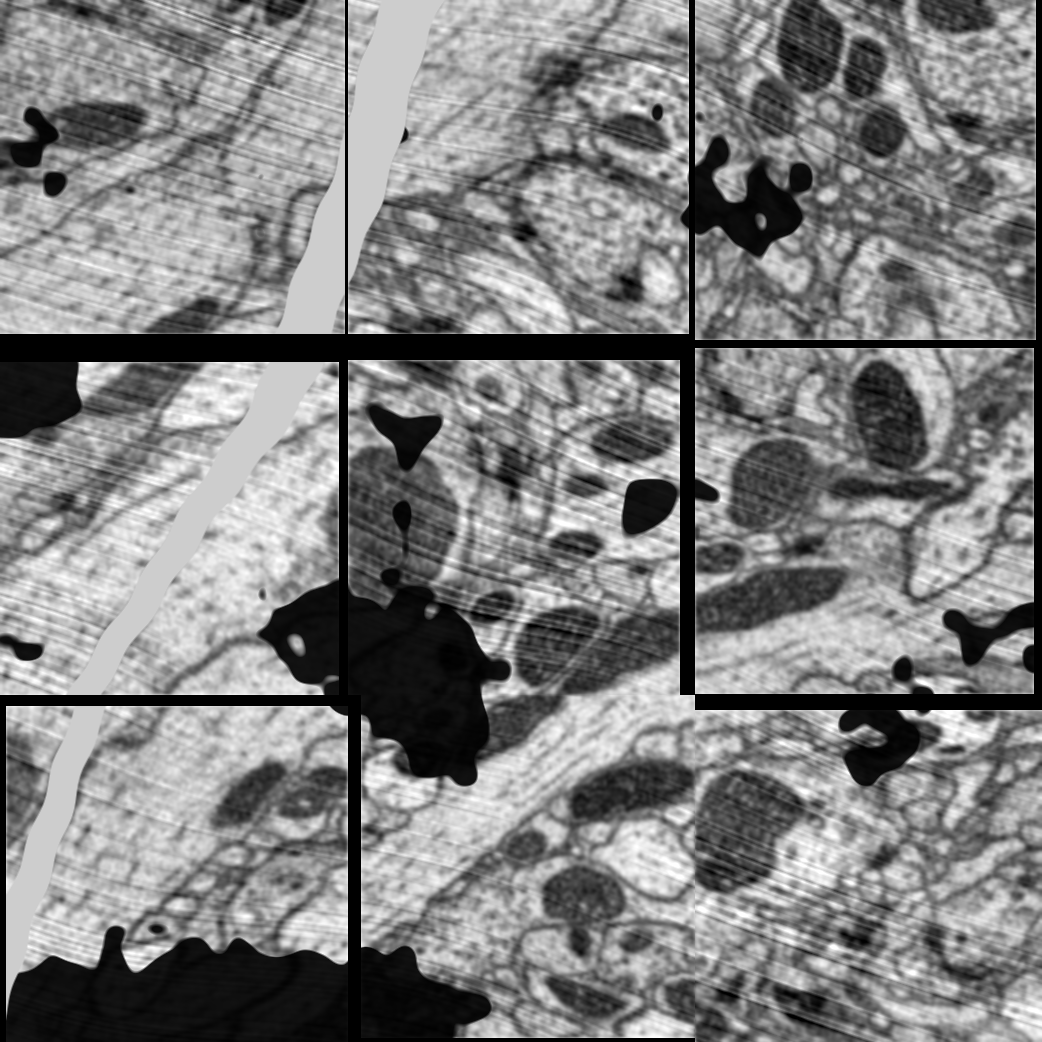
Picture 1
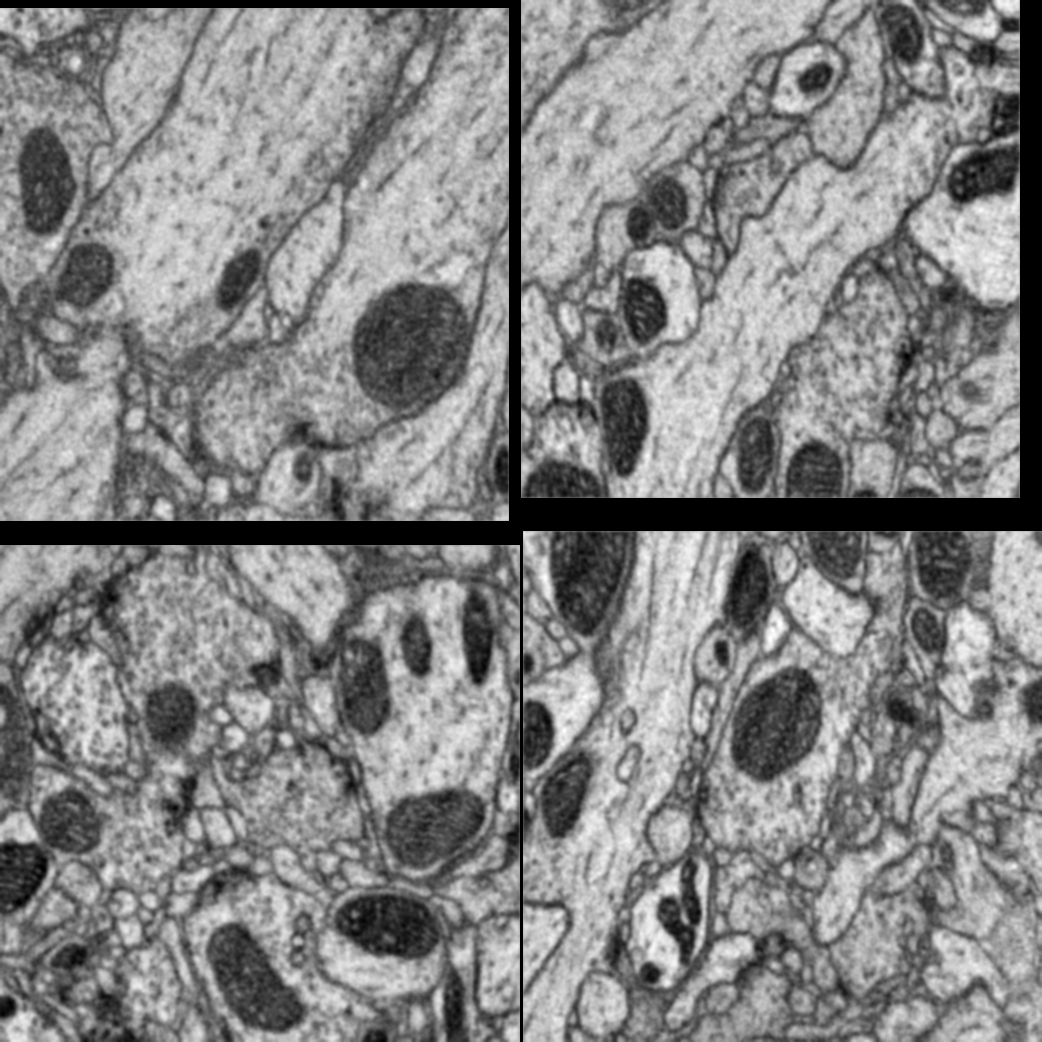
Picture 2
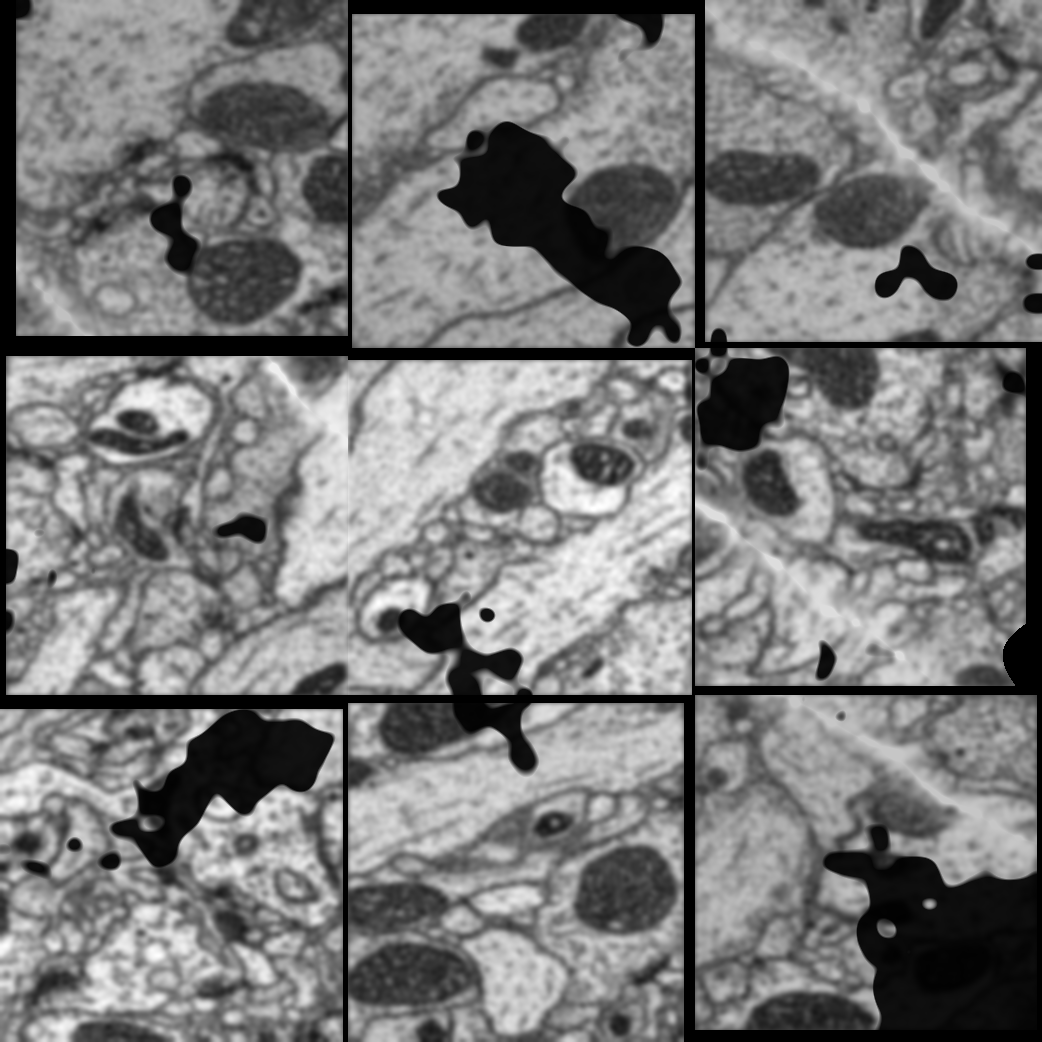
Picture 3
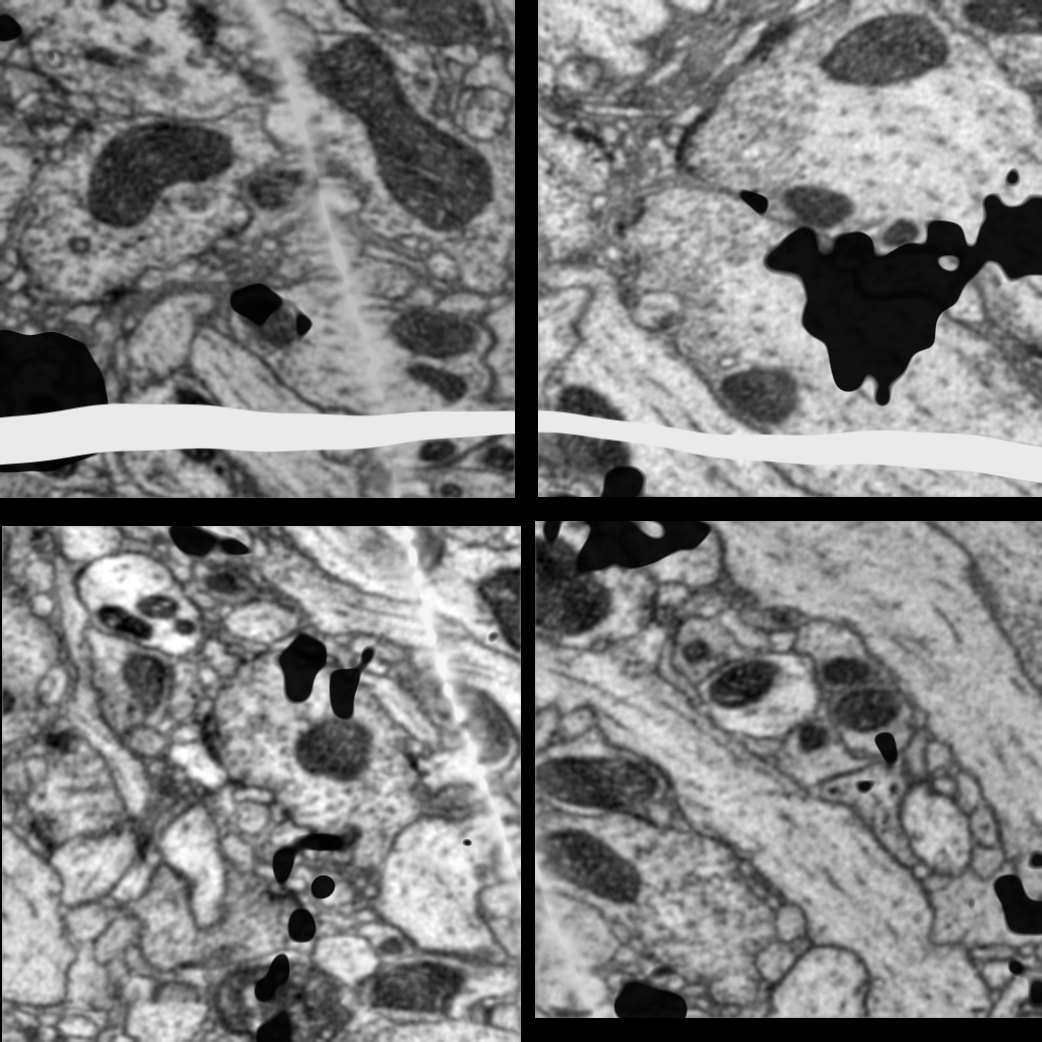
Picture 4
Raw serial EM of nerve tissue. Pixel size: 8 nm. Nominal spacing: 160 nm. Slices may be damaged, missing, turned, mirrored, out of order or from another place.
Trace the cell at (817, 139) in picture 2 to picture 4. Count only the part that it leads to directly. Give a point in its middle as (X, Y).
(987, 912)

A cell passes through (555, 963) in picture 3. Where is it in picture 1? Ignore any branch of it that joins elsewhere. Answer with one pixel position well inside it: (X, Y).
(647, 853)

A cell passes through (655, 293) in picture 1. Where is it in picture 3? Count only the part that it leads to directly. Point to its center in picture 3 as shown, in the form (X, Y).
(904, 714)

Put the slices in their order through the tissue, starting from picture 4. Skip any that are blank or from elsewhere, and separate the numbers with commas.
4, 3, 2, 1

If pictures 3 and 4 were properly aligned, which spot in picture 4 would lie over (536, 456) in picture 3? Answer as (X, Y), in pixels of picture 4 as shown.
(821, 671)

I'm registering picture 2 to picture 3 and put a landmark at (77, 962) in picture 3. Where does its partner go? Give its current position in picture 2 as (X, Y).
(136, 926)

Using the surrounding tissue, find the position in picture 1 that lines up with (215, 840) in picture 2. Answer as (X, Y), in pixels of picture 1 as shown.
(794, 263)

